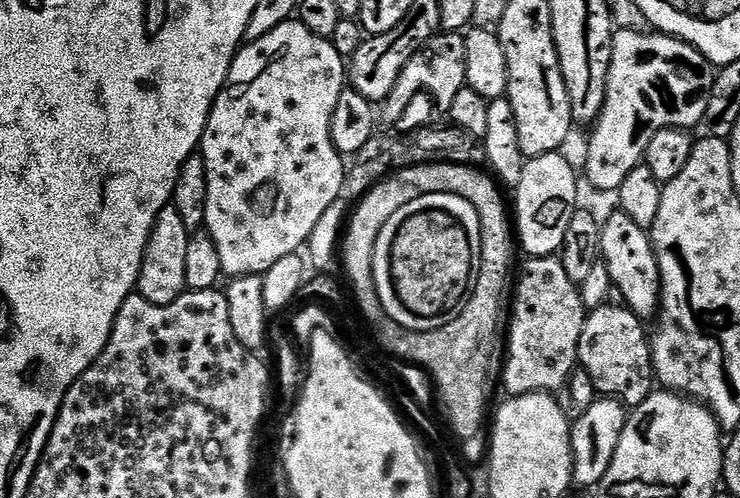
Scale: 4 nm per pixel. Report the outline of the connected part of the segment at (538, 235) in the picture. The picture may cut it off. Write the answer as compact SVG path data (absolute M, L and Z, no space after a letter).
M547 152L544 156L531 157L523 165L521 181L514 188L514 194L514 228L518 233L518 244L532 258L556 256L566 243L566 234L573 223L573 213L577 207L576 172L572 169L571 162L560 152Z

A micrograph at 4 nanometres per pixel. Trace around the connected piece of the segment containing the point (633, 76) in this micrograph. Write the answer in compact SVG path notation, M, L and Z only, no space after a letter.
M627 30L617 31L615 35L613 35L612 57L608 60L606 71L608 71L608 81L604 84L604 109L600 112L600 121L597 122L596 129L592 132L592 141L588 144L588 157L584 160L584 172L588 175L589 182L592 183L598 191L615 193L622 186L626 174L630 174L630 170L641 167L650 142L654 138L654 134L658 134L667 128L692 130L703 121L704 115L706 114L706 106L708 105L708 98L712 91L712 84L716 81L716 72L714 71L714 65L712 65L693 44L687 44L685 40L677 40L675 36L630 32Z

